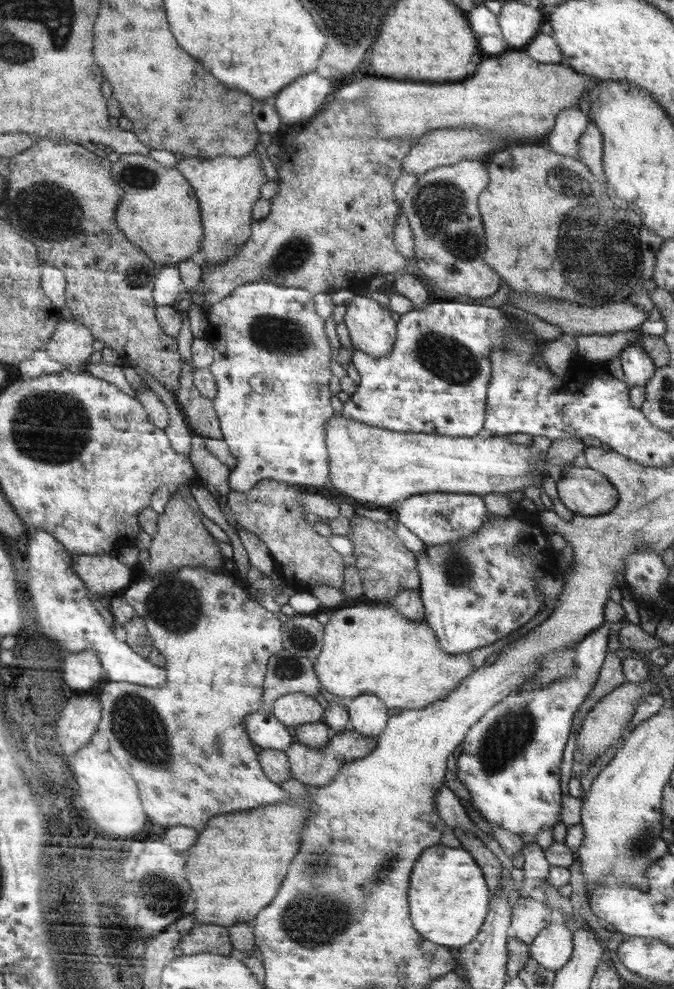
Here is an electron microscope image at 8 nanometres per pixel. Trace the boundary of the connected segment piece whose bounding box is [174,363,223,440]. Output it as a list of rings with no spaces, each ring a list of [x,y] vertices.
[[[193,364],[182,366],[181,384],[174,397],[188,428],[201,437],[223,438],[213,399],[206,398],[194,384]]]

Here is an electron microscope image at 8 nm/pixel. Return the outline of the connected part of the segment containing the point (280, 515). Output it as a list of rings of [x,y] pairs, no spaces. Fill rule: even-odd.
[[[262,479],[254,484],[248,492],[236,492],[231,490],[227,495],[227,506],[233,514],[239,528],[253,532],[268,547],[270,556],[275,562],[275,571],[283,578],[285,584],[297,592],[310,591],[314,586],[331,586],[340,589],[344,586],[344,573],[347,564],[344,563],[342,555],[328,543],[328,539],[318,534],[311,522],[304,517],[307,514],[305,508],[299,501],[299,496],[306,494],[304,489],[289,486],[288,483],[272,479]]]

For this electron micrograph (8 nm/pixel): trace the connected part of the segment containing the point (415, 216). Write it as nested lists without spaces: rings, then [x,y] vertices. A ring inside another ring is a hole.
[[[466,159],[453,165],[438,167],[428,173],[417,175],[417,181],[409,192],[409,196],[401,202],[401,212],[409,218],[413,229],[413,238],[416,242],[414,259],[420,270],[423,270],[424,282],[432,280],[436,286],[436,295],[443,300],[459,300],[463,296],[468,298],[488,298],[500,288],[500,276],[484,262],[486,238],[484,226],[478,212],[478,196],[488,186],[488,160]],[[444,290],[445,295],[440,295]]]

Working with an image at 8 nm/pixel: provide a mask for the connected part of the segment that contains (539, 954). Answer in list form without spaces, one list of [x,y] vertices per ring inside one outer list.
[[[555,919],[529,944],[530,957],[552,972],[560,971],[572,960],[573,935],[568,924]]]

